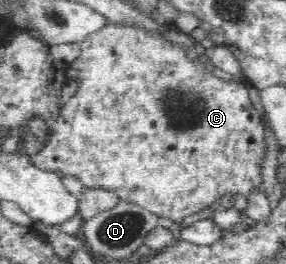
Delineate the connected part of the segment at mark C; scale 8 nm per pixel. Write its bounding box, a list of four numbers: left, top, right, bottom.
[31,23,266,223]

